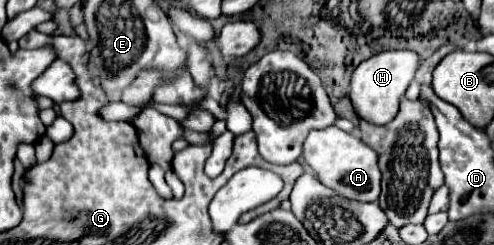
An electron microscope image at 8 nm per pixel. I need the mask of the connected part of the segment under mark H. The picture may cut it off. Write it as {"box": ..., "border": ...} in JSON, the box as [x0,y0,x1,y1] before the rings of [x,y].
{"box":[349,50,419,126],"border":[[[385,50],[361,62],[353,72],[349,90],[349,98],[353,102],[357,116],[377,126],[391,122],[399,112],[399,100],[405,94],[407,86],[411,84],[417,68],[419,68],[419,56],[413,50]]]}

